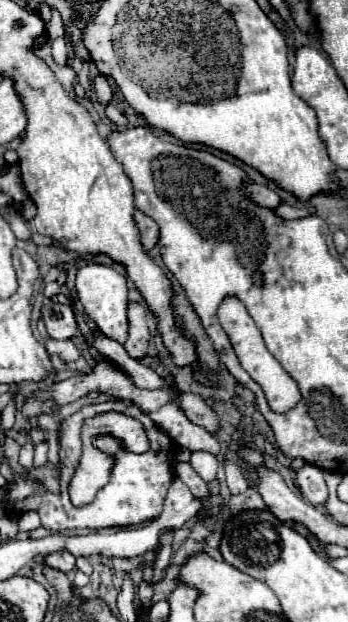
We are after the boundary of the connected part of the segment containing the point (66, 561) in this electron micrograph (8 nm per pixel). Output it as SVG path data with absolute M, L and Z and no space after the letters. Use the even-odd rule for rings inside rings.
M59 550L59 552L53 552L47 556L45 560L47 566L55 568L55 570L61 570L61 572L69 572L75 568L75 556L71 556L71 552L67 550Z

